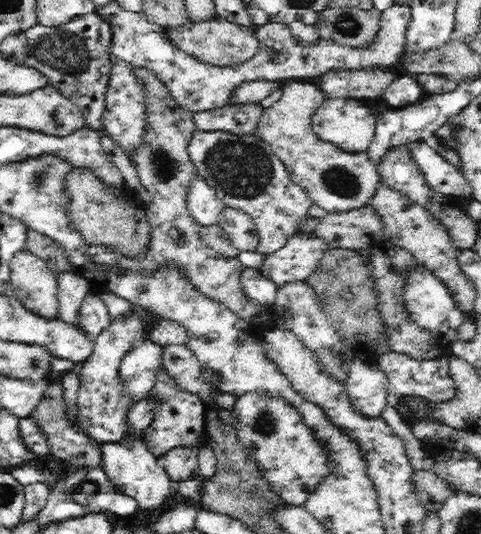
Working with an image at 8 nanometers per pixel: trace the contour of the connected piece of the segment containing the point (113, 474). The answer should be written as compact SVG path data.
M147 398L134 403L131 411L127 413L127 435L116 443L100 445L101 466L106 476L119 492L135 498L142 510L161 507L166 509L175 492L175 483L170 475L150 453L143 441L143 431L151 426L155 411L156 407Z

